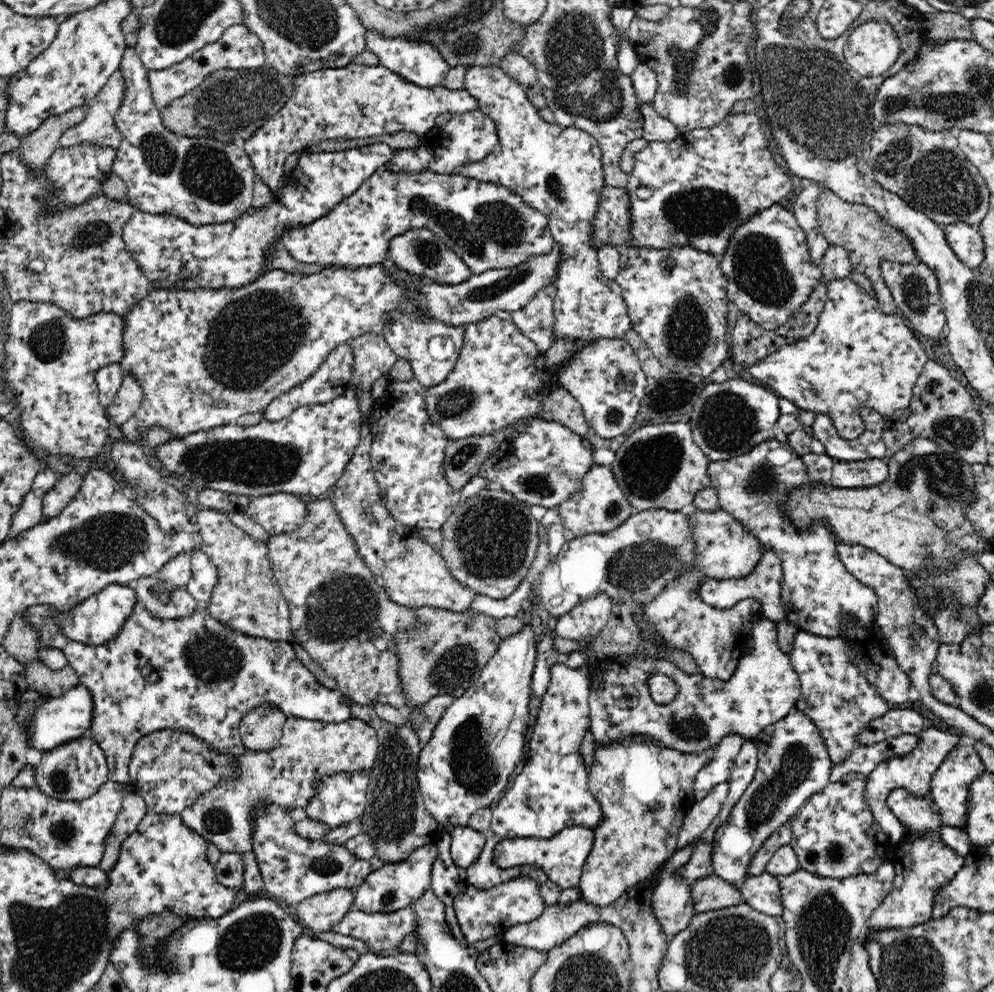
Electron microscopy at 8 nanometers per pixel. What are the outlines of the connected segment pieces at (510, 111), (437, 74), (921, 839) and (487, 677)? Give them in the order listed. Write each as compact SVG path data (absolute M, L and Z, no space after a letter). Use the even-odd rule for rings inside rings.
M499 63L488 64L488 66L476 65L470 68L468 74L464 76L462 88L468 91L468 93L476 99L476 103L478 103L478 108L476 109L480 109L484 115L490 117L490 119L494 121L499 142L497 143L497 146L494 146L494 151L484 160L481 160L478 164L461 166L460 168L457 168L457 172L465 177L505 186L508 190L519 194L532 208L543 212L549 218L549 229L552 233L552 238L554 239L554 245L558 245L558 251L560 251L560 262L558 262L558 270L556 270L556 276L554 276L555 280L553 283L556 288L556 294L554 294L553 300L554 316L556 319L556 324L554 325L555 338L558 339L560 336L565 336L565 338L573 336L573 338L581 338L584 345L588 340L592 340L592 338L596 338L596 336L603 336L604 338L624 338L624 334L630 331L632 324L630 315L627 313L627 304L625 303L622 294L622 288L615 282L615 280L609 280L609 278L606 278L600 270L601 266L597 255L600 244L597 244L595 234L593 233L593 222L598 212L599 198L601 197L603 188L606 186L602 164L602 152L599 148L598 142L589 132L580 130L579 128L564 127L556 122L550 123L542 119L542 117L540 117L539 108L536 108L534 104L530 102L522 84L512 79L510 75L506 75L506 72L502 70Z
M365 28L366 51L372 52L378 57L378 64L388 68L391 72L398 74L408 84L416 84L421 88L431 88L443 85L448 77L447 73L451 66L444 60L444 57L438 53L438 49L430 43L408 39L408 36L384 37L376 31Z
M904 788L890 790L886 796L888 809L904 827L903 837L894 845L894 882L890 894L870 915L868 925L878 928L910 928L933 917L935 896L962 868L965 857L958 855L942 842L939 830L942 824L939 808L930 796L916 796Z
M527 625L522 632L502 639L498 650L490 657L476 683L462 696L454 699L440 718L432 738L421 746L418 754L417 784L426 810L448 828L466 827L468 818L498 800L508 784L510 774L524 758L526 732L530 720L531 684L536 660L534 634Z

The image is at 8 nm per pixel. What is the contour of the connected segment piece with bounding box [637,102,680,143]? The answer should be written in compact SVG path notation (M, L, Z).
M639 102L638 110L644 119L643 138L647 142L672 142L679 135L673 122L660 116L650 102Z

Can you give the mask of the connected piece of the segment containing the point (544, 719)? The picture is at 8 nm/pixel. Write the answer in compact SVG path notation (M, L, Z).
M565 664L551 666L551 681L543 694L540 711L534 725L532 738L528 742L528 760L514 785L504 794L492 811L490 826L483 832L485 845L478 860L465 868L469 886L476 889L491 889L508 882L514 876L530 876L538 884L539 895L545 903L559 902L563 889L534 865L517 868L500 868L494 861L495 846L506 839L531 838L548 840L568 827L593 828L602 818L600 803L594 800L587 784L586 764L583 764L580 744L589 723L590 671L570 668Z

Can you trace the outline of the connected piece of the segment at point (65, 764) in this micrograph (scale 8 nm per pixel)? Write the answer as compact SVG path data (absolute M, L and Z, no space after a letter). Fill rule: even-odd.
M80 737L60 744L41 754L40 763L34 768L34 784L50 798L62 801L78 801L90 798L109 780L106 755L97 740Z

